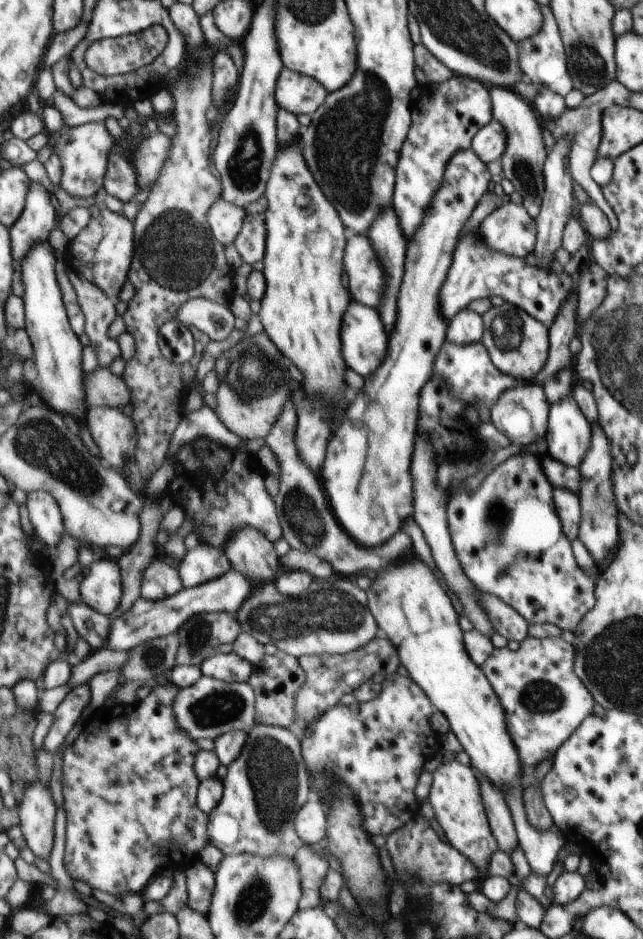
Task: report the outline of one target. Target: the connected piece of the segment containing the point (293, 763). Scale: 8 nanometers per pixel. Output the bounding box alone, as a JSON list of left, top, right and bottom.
[210,724,311,858]

